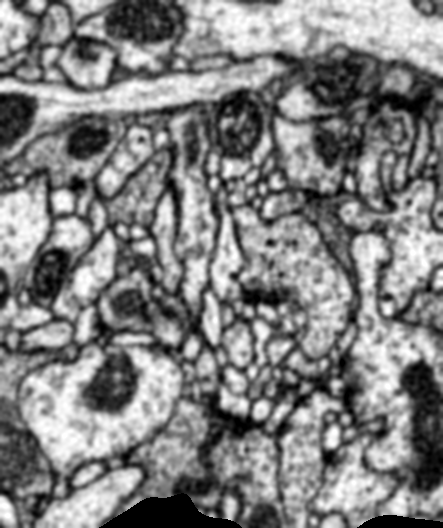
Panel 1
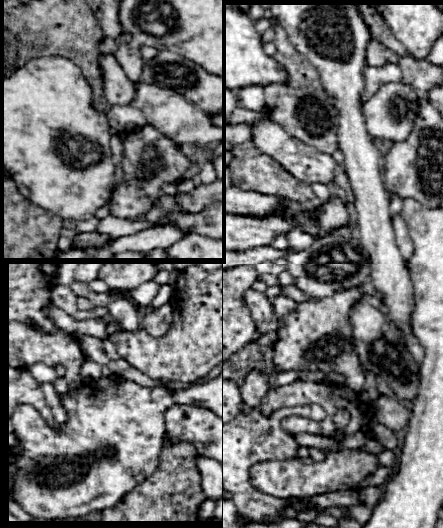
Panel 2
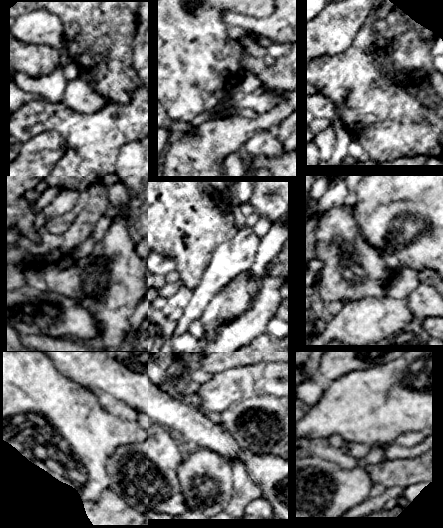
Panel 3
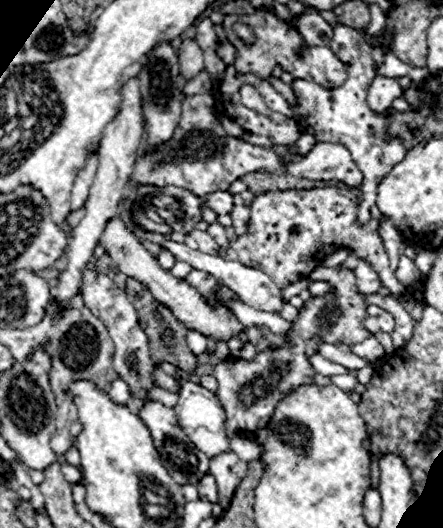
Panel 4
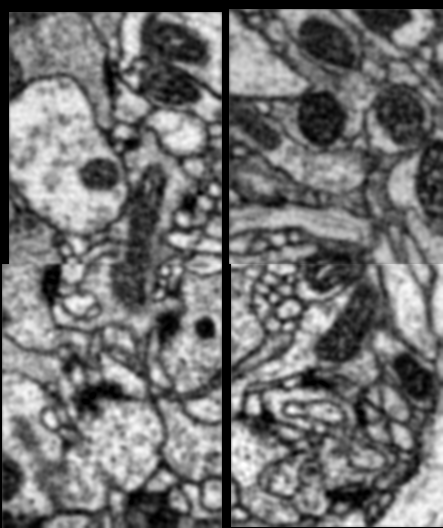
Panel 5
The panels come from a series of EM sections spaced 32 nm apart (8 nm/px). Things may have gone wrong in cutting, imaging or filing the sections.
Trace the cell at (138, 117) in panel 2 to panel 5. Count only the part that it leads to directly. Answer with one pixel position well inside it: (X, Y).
(122, 132)

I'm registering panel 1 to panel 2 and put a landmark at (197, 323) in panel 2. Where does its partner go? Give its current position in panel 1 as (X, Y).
(297, 278)

